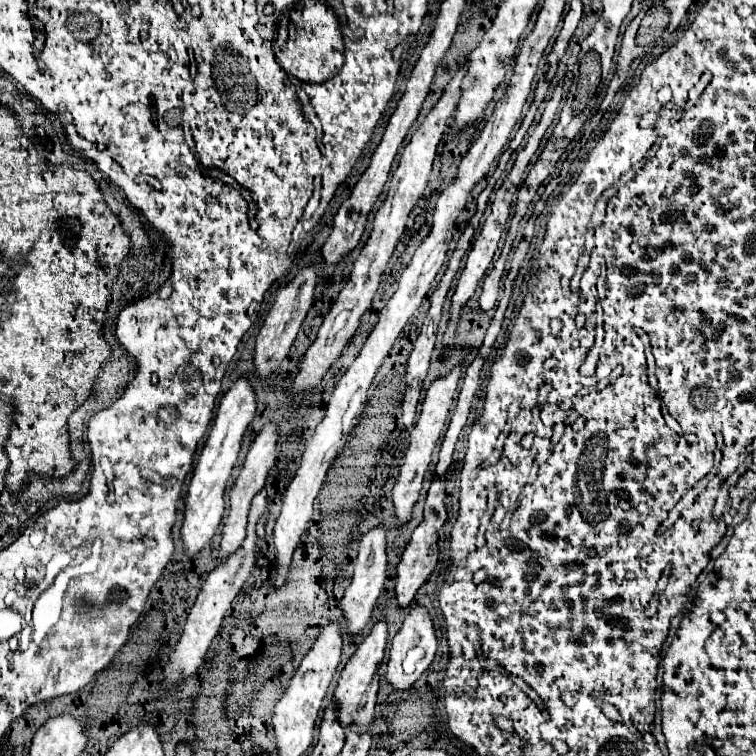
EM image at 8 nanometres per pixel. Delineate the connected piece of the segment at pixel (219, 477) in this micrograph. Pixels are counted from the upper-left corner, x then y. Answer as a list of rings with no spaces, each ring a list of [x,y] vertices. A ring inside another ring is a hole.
[[[239,379],[231,387],[231,391],[227,391],[225,397],[221,399],[215,423],[211,427],[211,433],[199,455],[199,463],[195,465],[193,477],[189,481],[189,489],[185,495],[185,515],[183,515],[183,523],[181,523],[183,551],[187,557],[197,555],[209,543],[209,539],[215,535],[215,531],[223,519],[223,511],[225,511],[223,495],[225,495],[227,479],[237,461],[243,433],[249,427],[249,423],[253,421],[253,417],[255,417],[255,393],[247,379]]]

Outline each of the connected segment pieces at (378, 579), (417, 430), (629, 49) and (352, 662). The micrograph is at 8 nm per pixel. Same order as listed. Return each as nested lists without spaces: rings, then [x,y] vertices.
[[[379,525],[377,529],[371,529],[367,535],[363,535],[359,543],[359,555],[355,561],[355,573],[351,577],[351,585],[345,589],[345,595],[339,603],[343,619],[347,623],[347,631],[351,635],[357,635],[365,629],[365,625],[371,619],[375,601],[383,589],[385,583],[385,567],[387,567],[387,543],[385,543],[385,527]]]
[[[453,369],[447,377],[441,377],[437,381],[433,381],[433,385],[429,387],[423,403],[421,403],[421,415],[419,415],[419,421],[415,423],[415,427],[411,429],[411,435],[409,435],[409,447],[405,451],[405,457],[403,457],[403,465],[399,469],[399,477],[397,477],[397,483],[391,491],[391,499],[393,499],[393,505],[395,505],[395,525],[397,527],[403,527],[409,523],[411,519],[411,509],[413,505],[417,503],[419,499],[419,491],[421,491],[421,483],[423,483],[423,477],[425,477],[425,471],[431,463],[431,455],[433,455],[433,449],[441,437],[441,431],[445,427],[445,421],[447,421],[447,415],[449,415],[449,409],[451,409],[451,403],[453,403],[453,397],[455,397],[455,391],[457,391],[457,383],[459,383],[459,377],[461,377],[461,369]]]
[[[637,15],[637,17],[629,23],[629,27],[627,27],[625,35],[623,35],[623,45],[621,45],[621,53],[619,53],[619,61],[617,61],[617,71],[623,71],[625,77],[627,77],[629,65],[631,65],[637,57],[641,57],[641,55],[647,51],[647,47],[641,47],[641,45],[635,43],[639,23],[641,23],[641,15]]]
[[[375,623],[371,633],[363,639],[355,655],[349,659],[345,669],[341,671],[341,679],[337,683],[337,689],[333,693],[333,701],[337,705],[337,721],[343,727],[355,725],[359,733],[367,731],[367,727],[373,721],[373,709],[375,709],[375,699],[377,699],[377,689],[379,689],[379,671],[381,671],[381,661],[385,657],[385,645],[387,645],[387,625],[385,623]]]

